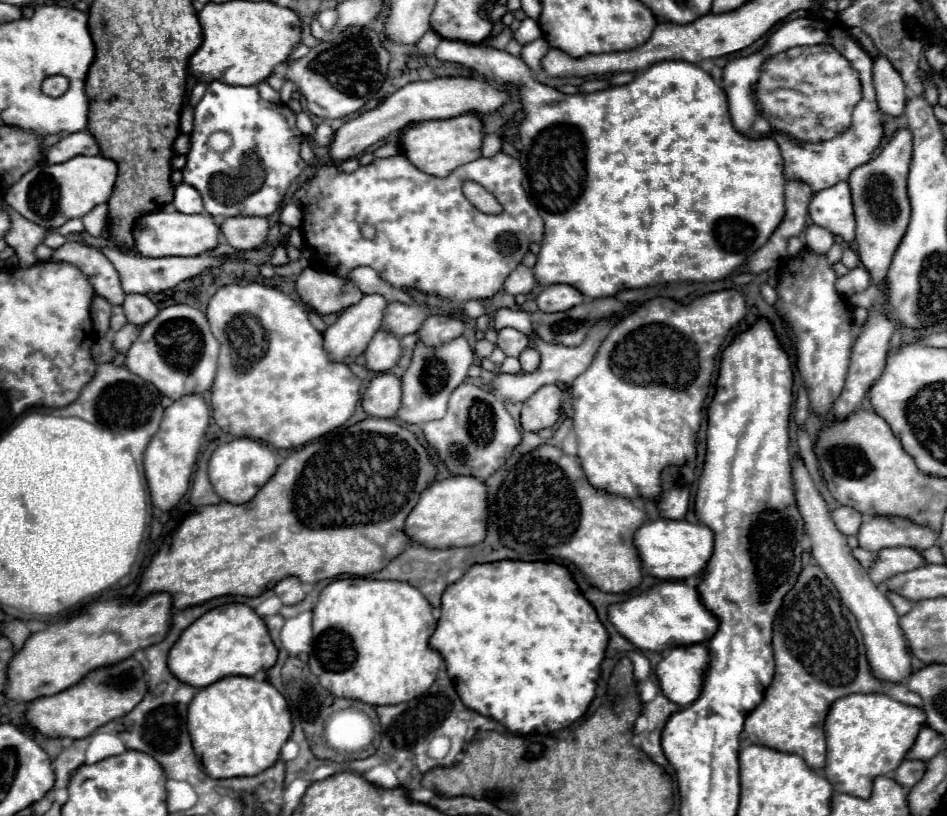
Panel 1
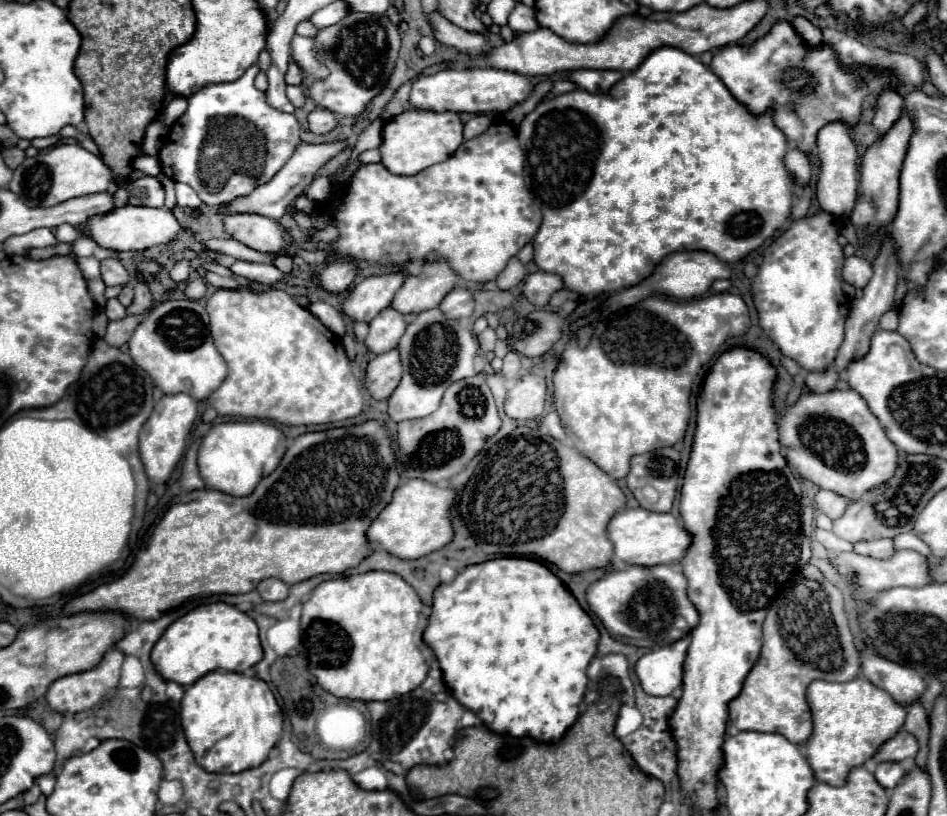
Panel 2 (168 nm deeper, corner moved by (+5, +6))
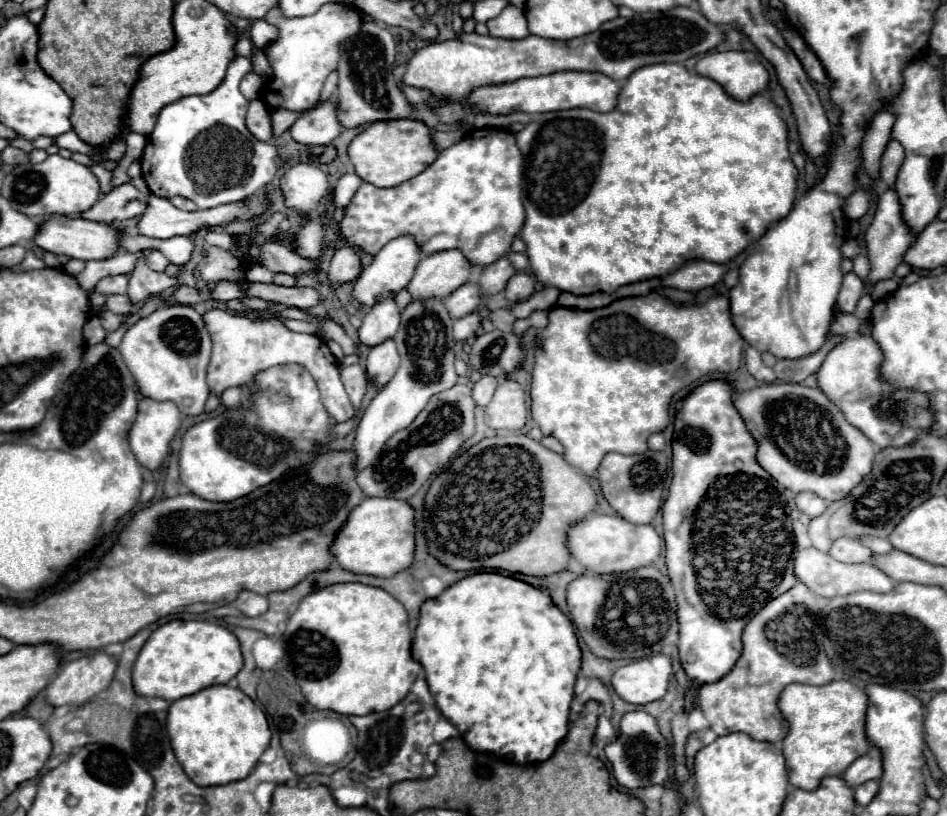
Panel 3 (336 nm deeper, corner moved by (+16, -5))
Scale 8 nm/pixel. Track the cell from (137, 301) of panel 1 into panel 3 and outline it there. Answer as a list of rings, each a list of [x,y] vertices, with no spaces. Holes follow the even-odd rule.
[[[108,295],[106,297],[106,309],[112,311],[112,313],[116,313],[116,315],[126,317],[132,311],[132,303],[128,301],[126,295]]]

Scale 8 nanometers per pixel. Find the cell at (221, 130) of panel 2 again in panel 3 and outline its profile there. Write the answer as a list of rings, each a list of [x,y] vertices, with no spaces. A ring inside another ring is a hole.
[[[236,57],[230,63],[224,81],[212,93],[184,97],[176,103],[166,105],[160,111],[156,127],[148,135],[148,141],[146,141],[144,173],[142,173],[144,181],[148,183],[150,191],[156,197],[170,199],[170,197],[180,195],[180,197],[194,201],[198,205],[198,209],[212,209],[222,203],[242,201],[242,199],[254,195],[258,189],[262,189],[264,185],[268,185],[274,179],[274,175],[278,171],[278,165],[276,165],[278,145],[274,141],[266,141],[266,143],[258,141],[246,127],[248,101],[240,93],[238,85],[240,85],[242,77],[250,71],[252,71],[250,59]]]

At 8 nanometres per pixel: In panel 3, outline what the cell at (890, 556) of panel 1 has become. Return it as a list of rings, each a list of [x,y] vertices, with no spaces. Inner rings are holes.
[[[836,539],[828,553],[842,563],[868,563],[874,559],[872,549],[854,539]]]

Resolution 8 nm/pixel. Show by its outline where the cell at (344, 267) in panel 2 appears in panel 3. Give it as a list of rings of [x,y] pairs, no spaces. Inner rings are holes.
[[[342,247],[334,253],[330,269],[328,269],[328,279],[332,287],[340,287],[348,281],[358,279],[360,275],[360,255],[352,247]]]

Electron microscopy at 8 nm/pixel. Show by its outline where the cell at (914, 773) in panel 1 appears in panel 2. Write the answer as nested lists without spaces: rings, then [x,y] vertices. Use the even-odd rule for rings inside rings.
[[[881,762],[875,768],[875,778],[885,790],[895,788],[899,784],[899,780],[903,778],[903,774],[905,774],[905,770],[897,762]]]

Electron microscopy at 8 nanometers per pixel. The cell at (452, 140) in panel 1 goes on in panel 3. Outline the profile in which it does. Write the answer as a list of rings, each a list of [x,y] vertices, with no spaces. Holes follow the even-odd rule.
[[[390,119],[366,125],[366,129],[350,143],[348,155],[364,181],[376,187],[396,187],[432,165],[438,157],[438,149],[432,139],[432,129],[426,123],[418,119]]]

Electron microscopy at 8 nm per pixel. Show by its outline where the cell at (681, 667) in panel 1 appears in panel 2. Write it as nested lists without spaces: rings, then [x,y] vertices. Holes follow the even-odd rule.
[[[685,636],[669,646],[641,656],[635,664],[635,674],[647,694],[667,696],[683,682],[683,662],[691,638]]]

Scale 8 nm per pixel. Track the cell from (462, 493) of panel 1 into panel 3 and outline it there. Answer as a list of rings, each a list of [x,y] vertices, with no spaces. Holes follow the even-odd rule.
[[[366,497],[348,517],[348,525],[340,529],[332,545],[336,561],[352,573],[368,573],[376,577],[394,577],[406,571],[414,561],[416,523],[414,507],[404,499]]]

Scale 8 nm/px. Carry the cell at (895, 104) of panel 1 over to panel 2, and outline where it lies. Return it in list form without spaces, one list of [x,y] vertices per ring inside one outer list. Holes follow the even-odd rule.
[[[885,90],[877,100],[877,112],[873,118],[873,126],[883,136],[901,116],[903,112],[903,98],[895,90]]]

